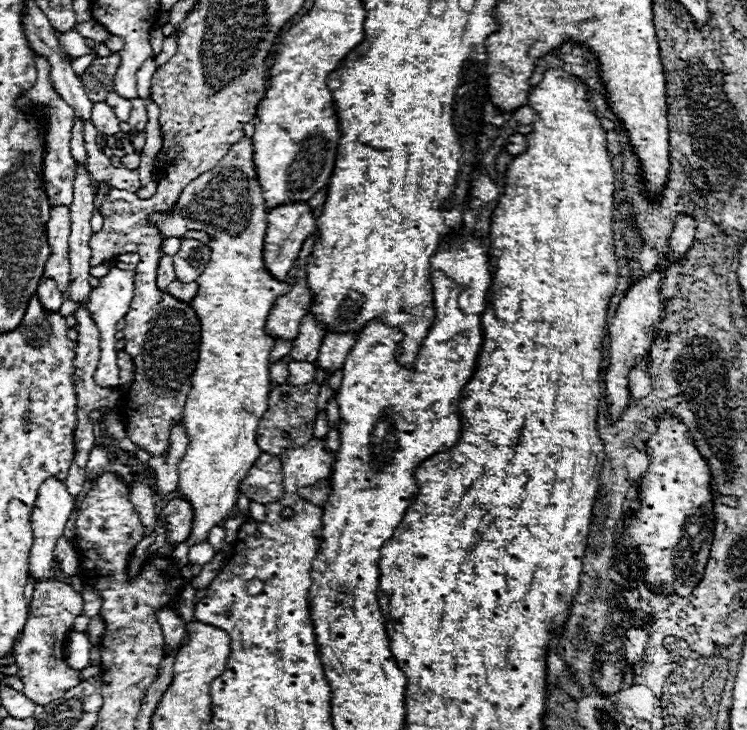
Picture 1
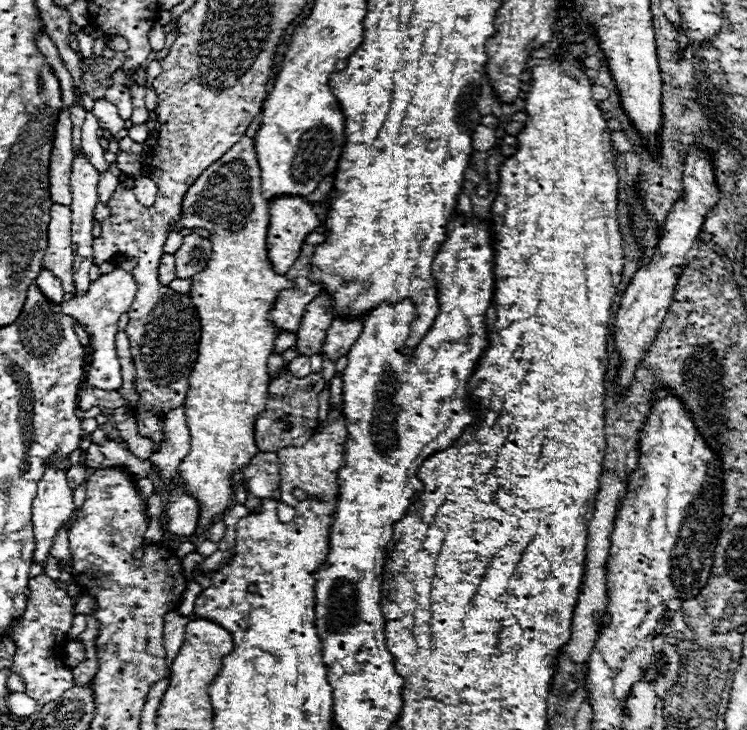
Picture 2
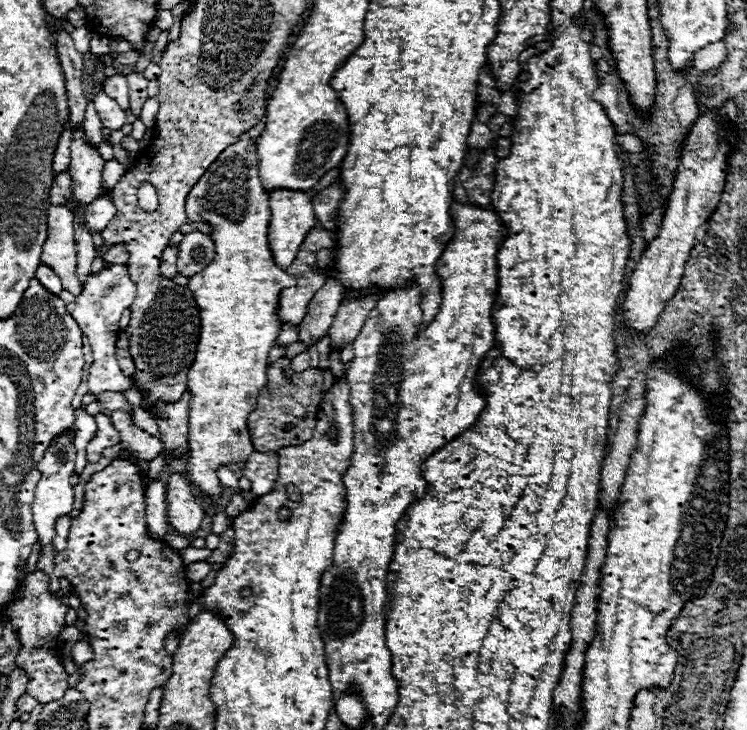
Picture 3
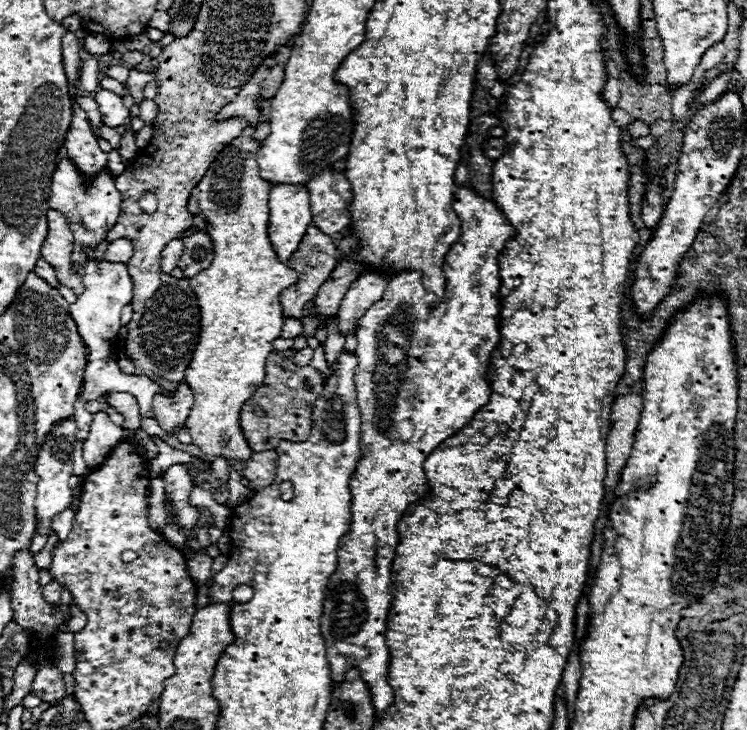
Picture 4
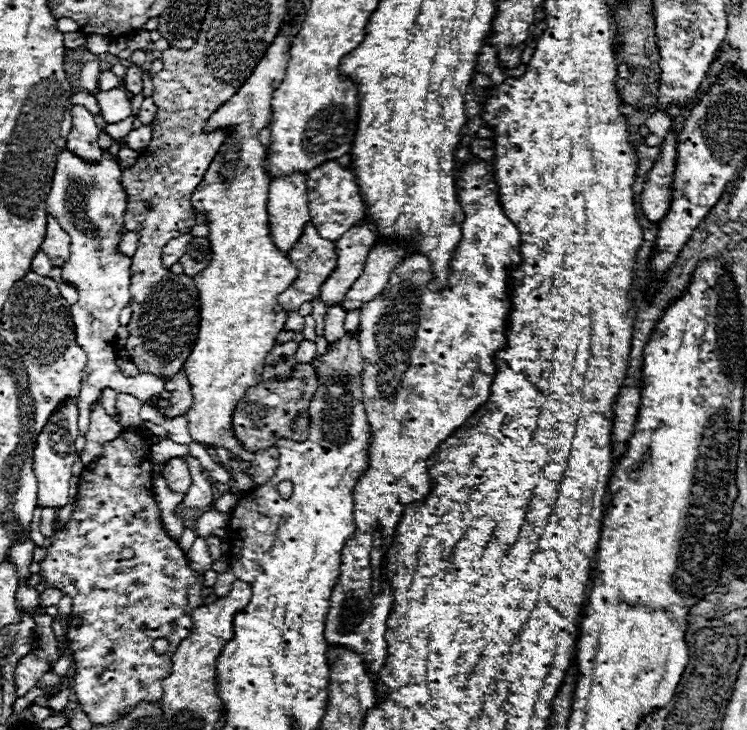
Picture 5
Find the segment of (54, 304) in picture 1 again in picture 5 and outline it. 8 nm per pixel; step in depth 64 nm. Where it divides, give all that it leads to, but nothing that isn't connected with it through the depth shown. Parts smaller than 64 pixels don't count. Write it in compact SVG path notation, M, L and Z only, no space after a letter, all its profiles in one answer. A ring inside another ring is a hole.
M38 250L38 252L36 252L36 256L34 256L32 264L30 264L30 270L32 270L32 272L36 272L36 274L40 274L40 276L48 276L48 274L50 274L52 264L50 264L48 256L46 256L42 250Z

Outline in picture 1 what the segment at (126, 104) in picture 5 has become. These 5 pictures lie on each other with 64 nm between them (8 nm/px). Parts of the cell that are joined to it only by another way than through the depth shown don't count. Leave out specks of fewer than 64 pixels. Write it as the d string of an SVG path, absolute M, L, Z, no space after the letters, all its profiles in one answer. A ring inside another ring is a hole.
M96 102L92 108L92 122L96 126L98 132L102 134L118 134L120 132L120 120L116 118L112 106L108 106L106 102Z

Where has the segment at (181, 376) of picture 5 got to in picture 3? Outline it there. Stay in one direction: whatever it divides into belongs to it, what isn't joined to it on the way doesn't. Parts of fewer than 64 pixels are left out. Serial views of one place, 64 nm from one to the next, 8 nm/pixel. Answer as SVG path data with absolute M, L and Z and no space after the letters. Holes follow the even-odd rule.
M186 390L178 402L164 404L156 402L150 408L150 414L160 426L160 440L164 448L178 450L180 454L188 448L188 410L190 410L190 392Z

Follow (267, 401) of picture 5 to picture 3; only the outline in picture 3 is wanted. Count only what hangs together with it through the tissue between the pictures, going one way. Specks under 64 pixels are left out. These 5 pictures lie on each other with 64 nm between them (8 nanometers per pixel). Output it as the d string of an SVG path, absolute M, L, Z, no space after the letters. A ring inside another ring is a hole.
M286 356L272 362L268 366L268 384L260 392L256 408L252 410L252 414L248 414L248 422L246 422L248 432L252 436L252 446L258 452L276 452L280 446L298 446L298 444L310 440L312 434L314 434L314 426L316 426L318 404L322 400L322 384L324 384L324 380L322 380L322 372L318 368L294 372L292 366L290 366L290 358L286 358Z

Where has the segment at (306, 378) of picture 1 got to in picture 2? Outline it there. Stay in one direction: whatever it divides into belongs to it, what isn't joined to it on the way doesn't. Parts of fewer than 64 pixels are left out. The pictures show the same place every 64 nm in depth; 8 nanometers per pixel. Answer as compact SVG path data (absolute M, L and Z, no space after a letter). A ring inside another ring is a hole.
M296 356L292 362L288 362L288 370L294 374L294 376L306 376L312 372L310 368L310 358L308 356Z

